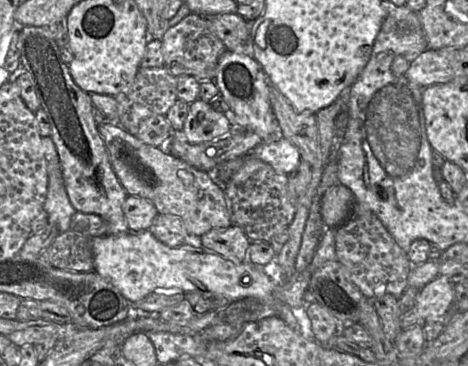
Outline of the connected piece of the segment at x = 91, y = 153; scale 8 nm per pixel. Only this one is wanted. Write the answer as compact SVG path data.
M25 26L19 31L18 49L21 70L28 72L35 83L41 106L49 117L51 138L56 146L66 191L74 209L99 215L107 225L107 234L129 231L124 212L128 196L118 179L94 118L91 95L73 80L69 65L63 60L56 41L45 27Z

